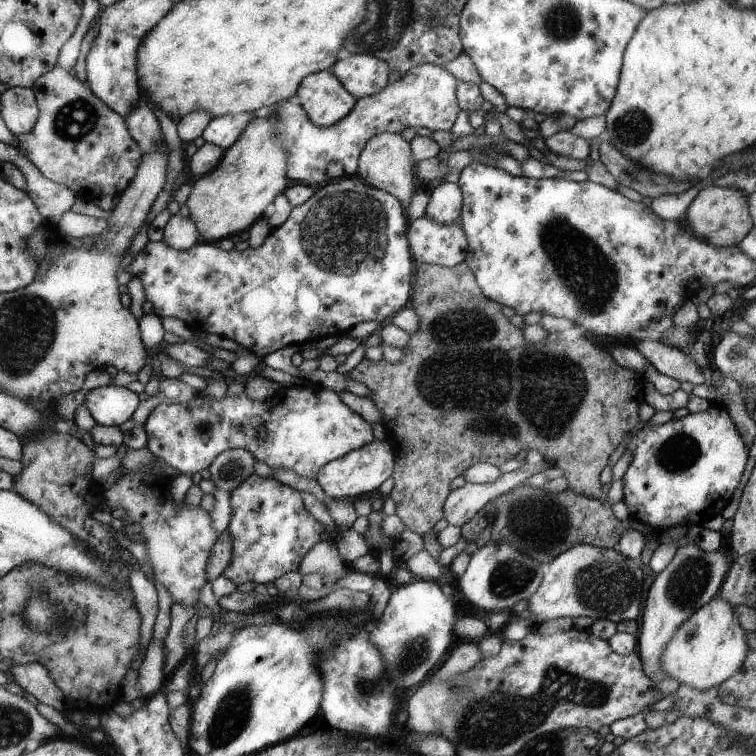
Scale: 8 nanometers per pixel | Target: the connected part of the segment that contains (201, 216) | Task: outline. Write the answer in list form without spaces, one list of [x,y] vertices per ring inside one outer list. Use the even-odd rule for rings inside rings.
[[[258,114],[241,137],[225,151],[220,164],[191,186],[185,204],[199,230],[200,241],[213,243],[251,226],[264,214],[264,208],[288,188],[287,150],[275,134],[275,120]]]

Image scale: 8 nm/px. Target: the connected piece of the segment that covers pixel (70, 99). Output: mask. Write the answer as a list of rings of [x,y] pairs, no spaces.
[[[59,65],[45,74],[36,83],[34,90],[41,106],[41,115],[32,132],[17,135],[19,148],[50,180],[72,187],[79,192],[80,198],[96,202],[102,194],[121,195],[134,180],[144,155],[139,143],[129,133],[125,118],[114,112],[96,94],[90,82],[80,82],[72,70],[68,72]]]

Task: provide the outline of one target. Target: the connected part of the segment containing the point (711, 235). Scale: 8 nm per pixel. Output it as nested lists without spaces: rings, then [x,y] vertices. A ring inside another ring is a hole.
[[[709,184],[694,197],[683,220],[698,238],[715,247],[739,246],[753,226],[748,197],[743,190]]]

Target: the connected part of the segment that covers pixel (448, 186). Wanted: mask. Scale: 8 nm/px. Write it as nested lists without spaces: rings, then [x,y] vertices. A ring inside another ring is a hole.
[[[445,181],[441,183],[432,194],[427,204],[425,215],[437,223],[453,223],[460,221],[463,207],[463,192],[460,185]]]

